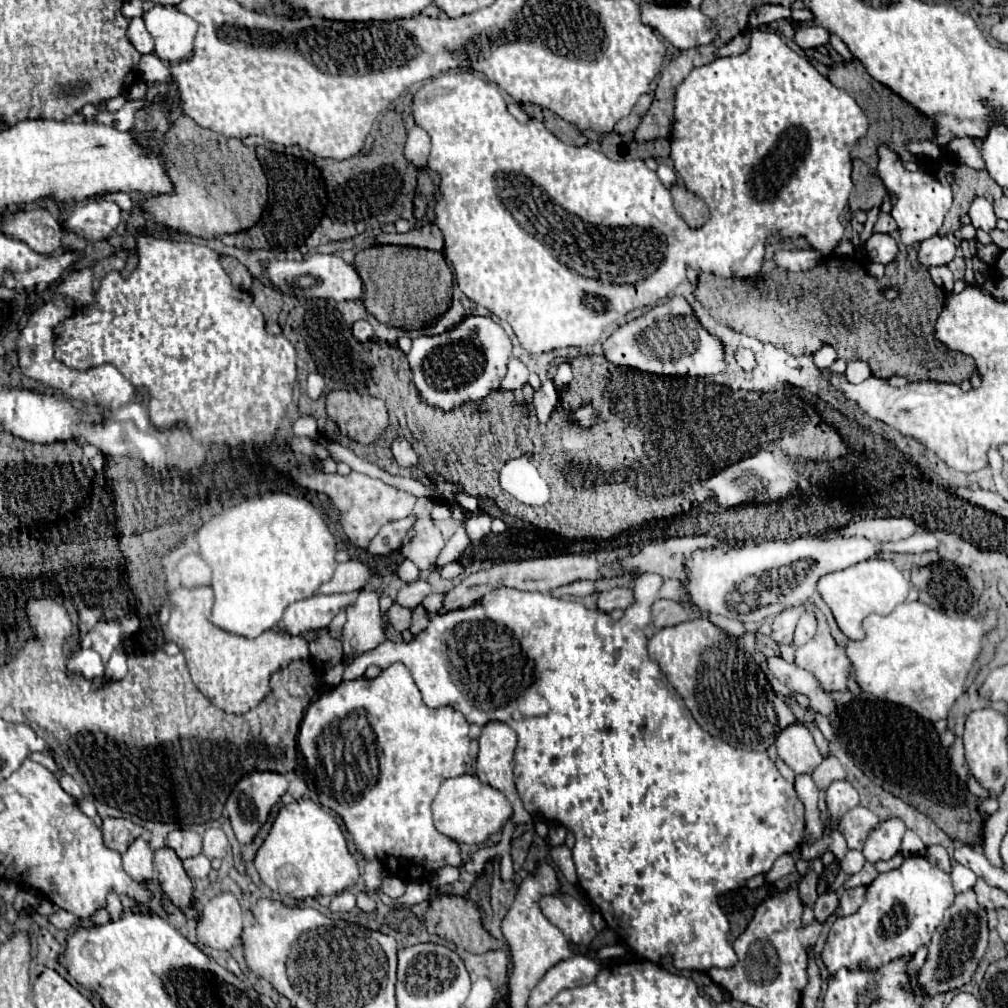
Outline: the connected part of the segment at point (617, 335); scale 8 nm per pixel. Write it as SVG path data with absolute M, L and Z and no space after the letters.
M683 297L651 309L649 313L633 319L615 331L603 345L607 361L615 365L627 365L639 371L657 375L679 375L679 377L707 377L725 369L723 347L717 337L709 335L695 319L693 309Z

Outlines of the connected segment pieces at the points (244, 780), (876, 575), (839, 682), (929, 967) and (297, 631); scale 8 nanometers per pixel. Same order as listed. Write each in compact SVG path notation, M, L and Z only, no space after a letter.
M255 771L255 773L241 777L237 787L229 793L229 797L225 801L225 809L229 813L229 819L231 819L231 825L233 825L233 831L239 839L239 843L251 843L253 841L259 827L265 823L271 807L287 791L287 785L289 785L289 781L285 775L271 773L271 771Z
M867 559L857 565L851 565L849 569L829 573L819 579L817 591L831 609L839 629L849 639L861 639L865 637L861 629L863 617L871 613L891 613L899 603L907 599L909 593L909 581L903 577L903 573L893 565L893 561L885 559Z
M817 613L817 633L813 641L795 649L795 663L815 675L825 691L847 691L849 659L831 637L823 615Z
M963 891L955 897L955 903L951 905L951 923L955 929L953 937L937 937L937 931L929 943L929 953L923 963L923 967L917 973L917 985L923 989L927 997L935 997L947 991L957 989L961 983L971 983L973 973L977 965L981 963L985 949L987 949L987 913L977 903L975 891Z
M357 593L339 595L313 595L309 599L297 601L285 609L281 619L281 629L291 635L301 635L305 631L315 631L327 627L341 607L349 607L357 599Z

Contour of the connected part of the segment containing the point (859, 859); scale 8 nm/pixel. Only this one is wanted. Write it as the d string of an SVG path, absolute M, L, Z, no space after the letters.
M847 851L845 859L841 861L841 869L843 869L847 875L855 875L855 873L861 871L863 863L865 863L865 857L863 857L861 851Z

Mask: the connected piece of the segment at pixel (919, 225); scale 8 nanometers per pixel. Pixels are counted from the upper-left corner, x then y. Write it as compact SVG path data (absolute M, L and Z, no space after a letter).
M885 149L885 153L881 153L876 172L879 173L887 191L895 193L895 197L897 197L891 217L899 225L901 241L905 245L913 245L913 243L919 243L923 239L937 235L939 227L943 225L943 217L951 207L951 187L941 185L933 175L929 175L925 171L907 171L899 157L891 149Z

